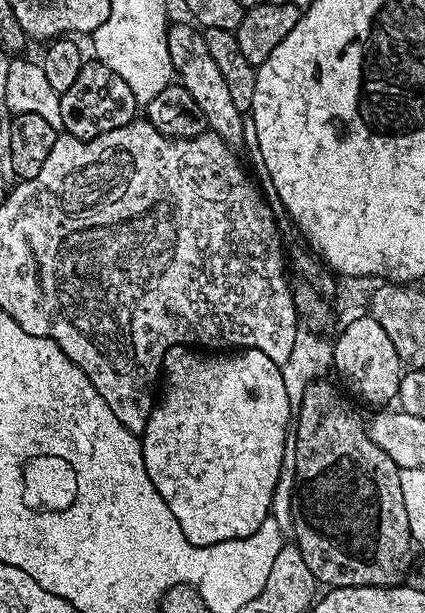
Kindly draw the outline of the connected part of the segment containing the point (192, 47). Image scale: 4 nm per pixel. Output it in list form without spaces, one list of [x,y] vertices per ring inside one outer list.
[[[171,24],[167,28],[167,47],[177,75],[178,85],[183,86],[189,92],[189,96],[193,96],[193,100],[197,100],[197,108],[201,108],[205,116],[208,131],[221,136],[221,140],[225,140],[227,146],[239,148],[243,142],[244,111],[238,110],[233,104],[225,80],[221,77],[213,56],[209,56],[209,47],[203,39],[203,30],[191,24],[186,25]]]

